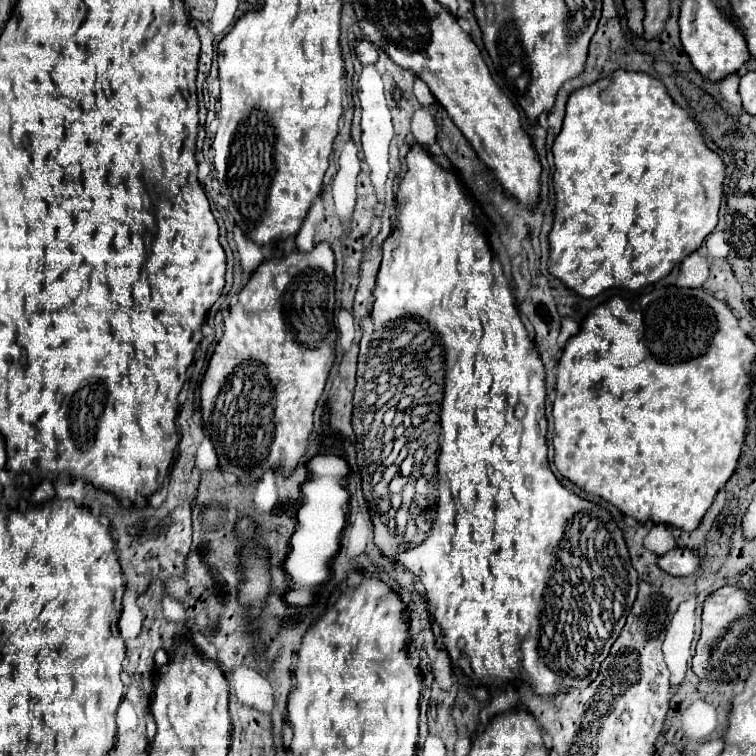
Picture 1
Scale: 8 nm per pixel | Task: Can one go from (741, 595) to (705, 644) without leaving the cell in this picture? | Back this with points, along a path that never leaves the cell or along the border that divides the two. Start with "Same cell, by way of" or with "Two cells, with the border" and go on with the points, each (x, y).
Same cell, by way of (723, 618)

